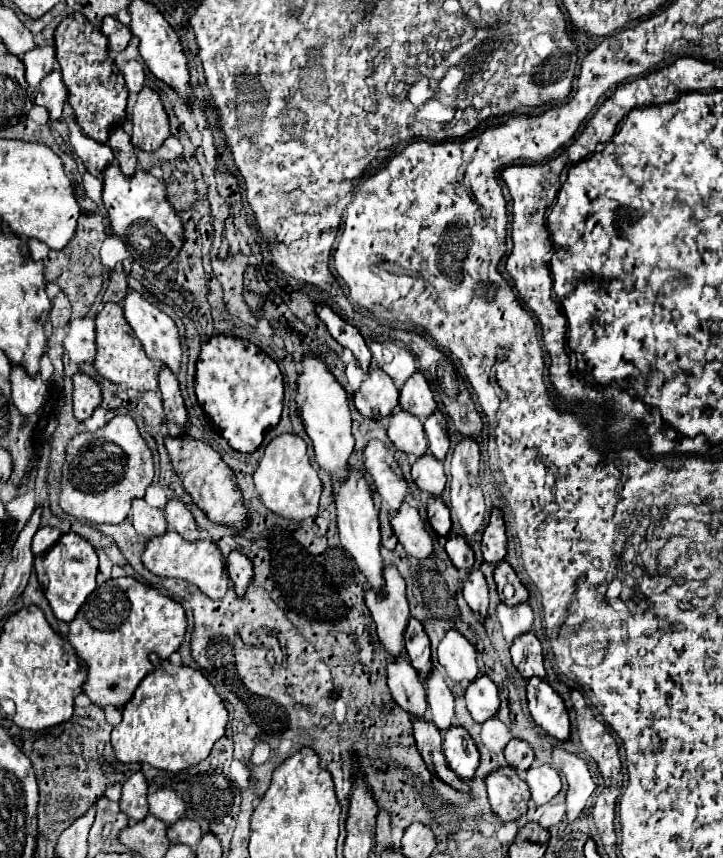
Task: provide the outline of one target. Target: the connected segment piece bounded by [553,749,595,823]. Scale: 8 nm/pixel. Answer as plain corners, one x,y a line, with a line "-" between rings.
555,749
553,751
553,765
557,765
557,769
561,773
565,773
565,779
569,783
567,819
569,819
569,823
573,823
581,815
581,811
585,809
587,799
593,795
595,783
591,779
591,773
589,773
585,761
573,753
567,753
563,749

